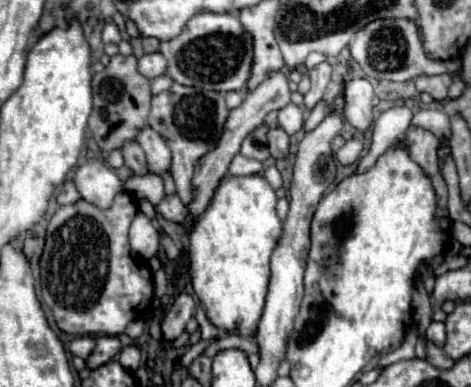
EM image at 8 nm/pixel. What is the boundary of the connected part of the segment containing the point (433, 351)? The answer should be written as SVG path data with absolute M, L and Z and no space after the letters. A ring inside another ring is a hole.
M427 343L427 349L429 349L429 363L433 363L437 369L447 371L449 367L453 367L455 361L451 357L447 357L441 347L435 347L433 343Z

